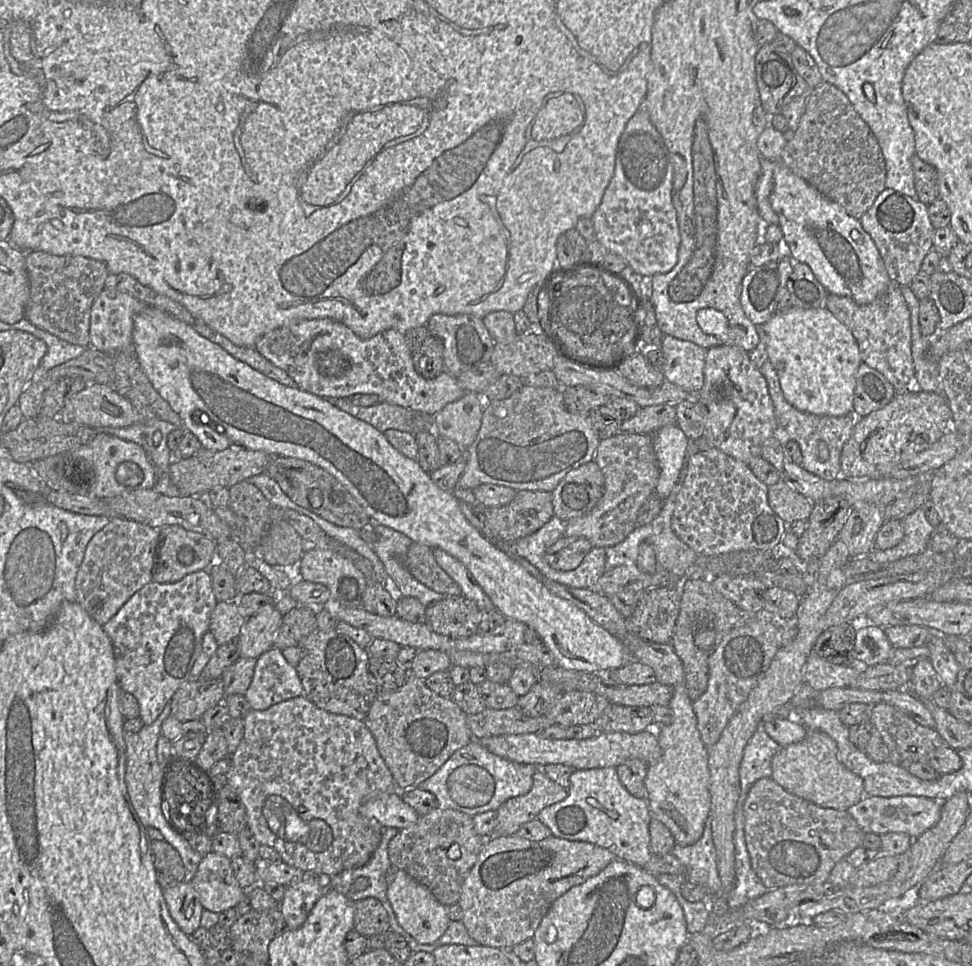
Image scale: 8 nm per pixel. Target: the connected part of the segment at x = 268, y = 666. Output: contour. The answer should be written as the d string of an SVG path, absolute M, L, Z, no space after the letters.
M272 647L257 658L254 675L245 697L252 710L266 710L303 695L301 679L282 651Z

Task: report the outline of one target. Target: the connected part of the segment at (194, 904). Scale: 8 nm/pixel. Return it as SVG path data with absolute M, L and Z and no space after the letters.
M189 879L163 889L169 913L183 933L190 936L200 927L203 907Z

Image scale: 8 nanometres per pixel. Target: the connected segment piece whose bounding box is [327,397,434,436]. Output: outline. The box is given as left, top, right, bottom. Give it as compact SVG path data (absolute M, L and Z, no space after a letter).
M346 398L327 399L340 410L363 420L380 432L388 429L405 431L414 436L420 431L433 431L432 417L422 412L380 402L371 406L357 406Z

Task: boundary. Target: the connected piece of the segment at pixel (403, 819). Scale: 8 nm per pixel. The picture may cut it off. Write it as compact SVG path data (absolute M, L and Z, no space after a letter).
M393 792L373 799L360 807L360 813L369 819L376 819L384 828L399 830L415 824L420 816L402 798L401 792Z

